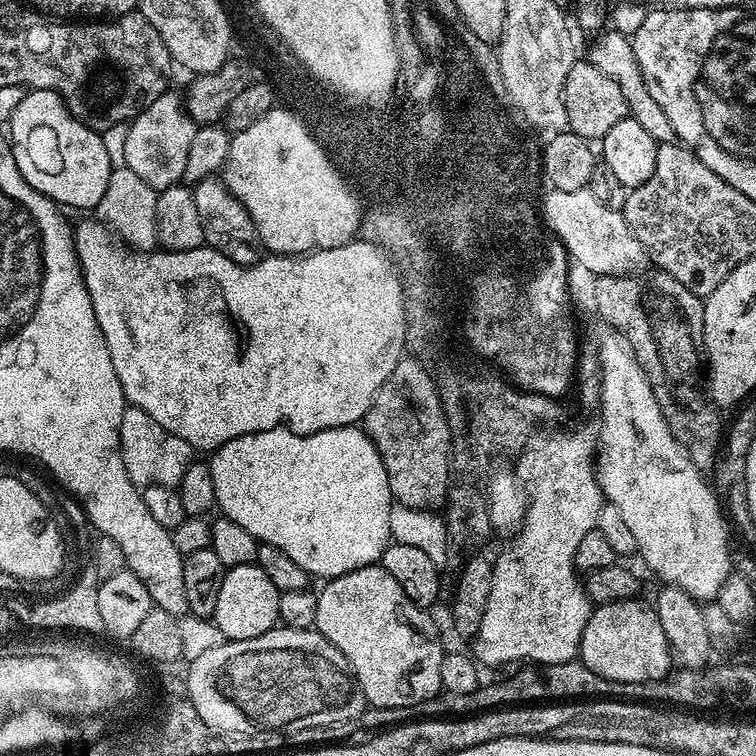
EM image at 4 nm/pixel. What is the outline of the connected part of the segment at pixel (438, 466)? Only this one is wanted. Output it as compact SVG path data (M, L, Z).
M402 358L398 366L394 366L390 378L382 382L370 410L362 421L364 431L374 442L386 466L392 498L397 504L436 510L447 501L448 485L444 480L450 476L448 455L452 452L454 435L449 427L448 418L444 415L444 404L440 400L440 394L436 380L422 363L415 358Z

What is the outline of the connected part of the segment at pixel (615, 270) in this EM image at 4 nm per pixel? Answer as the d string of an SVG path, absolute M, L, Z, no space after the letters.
M587 188L573 192L545 191L542 196L542 220L564 244L569 257L575 263L577 260L586 271L596 272L597 277L636 274L645 267L645 250L629 230L623 211L598 202L598 198L594 198Z

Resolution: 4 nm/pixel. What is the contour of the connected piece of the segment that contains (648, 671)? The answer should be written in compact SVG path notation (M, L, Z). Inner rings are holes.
M640 598L611 600L608 604L595 605L582 631L578 659L594 670L594 674L627 684L660 680L668 675L674 664L674 656L662 630L662 622L658 622L655 607L648 605L647 608Z

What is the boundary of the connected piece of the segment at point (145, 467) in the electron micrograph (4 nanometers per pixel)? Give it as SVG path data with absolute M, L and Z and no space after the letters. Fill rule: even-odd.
M125 407L120 423L120 453L122 462L126 466L126 474L141 489L150 486L179 485L182 474L186 474L189 464L193 463L194 450L182 438L170 434L146 410L141 408Z

